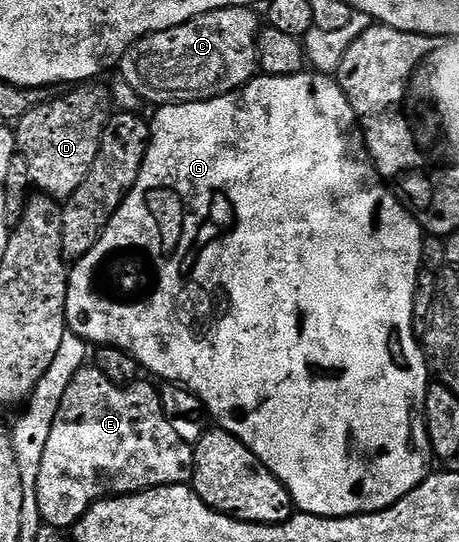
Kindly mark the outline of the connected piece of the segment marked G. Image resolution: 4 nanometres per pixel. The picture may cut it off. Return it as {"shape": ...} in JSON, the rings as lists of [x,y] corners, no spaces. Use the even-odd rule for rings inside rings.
{"shape":[[[304,70],[292,76],[264,76],[259,74],[235,92],[218,96],[212,100],[193,102],[192,104],[165,104],[162,105],[161,112],[163,112],[163,116],[159,116],[156,120],[153,120],[153,146],[148,147],[145,158],[143,159],[143,165],[141,166],[141,174],[137,178],[137,182],[133,186],[130,196],[126,196],[123,199],[121,206],[117,210],[117,214],[113,214],[113,218],[109,222],[109,226],[104,230],[103,236],[97,242],[97,246],[93,246],[93,250],[89,250],[89,254],[85,254],[80,260],[74,261],[73,267],[70,269],[69,279],[67,281],[68,329],[74,335],[87,341],[88,345],[125,350],[139,363],[140,369],[147,371],[148,368],[153,375],[160,376],[160,381],[184,385],[194,396],[199,397],[204,409],[209,413],[210,419],[212,416],[215,419],[212,421],[218,427],[232,431],[240,438],[247,438],[247,435],[252,432],[259,439],[259,448],[257,447],[259,459],[269,462],[275,475],[282,479],[283,485],[285,485],[291,494],[294,507],[300,513],[309,516],[338,518],[341,516],[364,516],[367,512],[380,512],[389,506],[393,506],[405,494],[412,492],[422,480],[427,479],[429,475],[427,459],[432,459],[433,456],[431,447],[427,441],[427,423],[423,421],[425,394],[429,385],[429,369],[426,356],[421,354],[420,341],[415,338],[414,334],[415,287],[419,284],[419,276],[421,277],[421,246],[425,239],[425,233],[420,228],[419,223],[412,218],[411,213],[407,211],[403,201],[396,197],[394,191],[388,187],[383,177],[379,175],[379,171],[376,170],[375,165],[372,164],[371,155],[367,153],[367,145],[363,142],[361,129],[355,118],[355,112],[349,106],[349,102],[341,90],[338,79],[314,70]],[[131,243],[146,246],[145,250],[151,254],[152,263],[163,264],[165,266],[165,279],[158,283],[149,302],[141,302],[134,310],[129,310],[125,306],[122,308],[109,306],[105,309],[102,291],[93,286],[95,272],[102,267],[104,259],[109,258],[108,250],[120,249],[122,245]],[[104,310],[105,315],[107,315],[107,328],[99,328],[99,312],[101,313]],[[299,424],[304,424],[307,428],[316,428],[315,436],[317,439],[323,440],[323,448],[317,449],[316,452],[311,448],[305,449],[303,452],[304,460],[298,460],[295,456],[279,456],[279,452],[275,448],[280,448],[281,451],[287,452],[290,448],[298,446],[299,439],[303,436],[303,428]]]}

